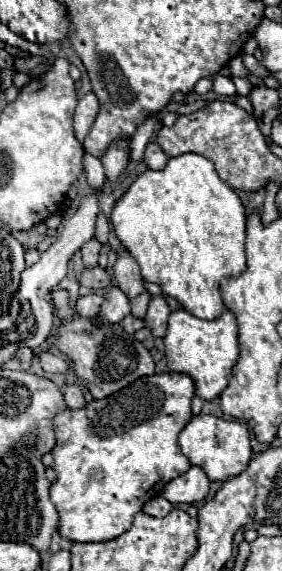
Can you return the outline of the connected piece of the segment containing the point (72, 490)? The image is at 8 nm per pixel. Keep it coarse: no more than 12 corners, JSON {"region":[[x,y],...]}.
{"region":[[185,373],[55,417],[65,539],[109,541],[187,473]]}

